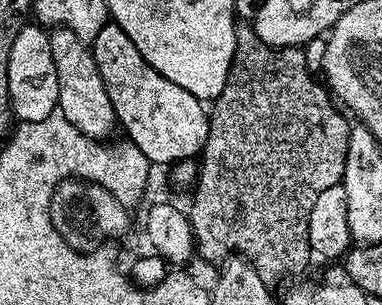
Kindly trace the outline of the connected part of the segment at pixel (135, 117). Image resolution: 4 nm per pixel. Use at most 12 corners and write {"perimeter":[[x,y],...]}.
{"perimeter":[[119,25],[91,47],[118,125],[154,165],[192,160],[206,105]]}

